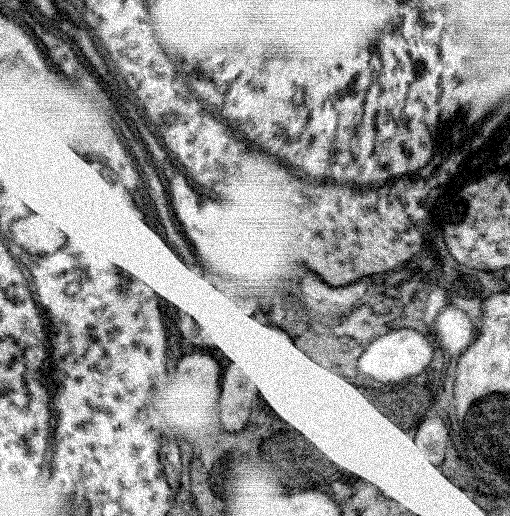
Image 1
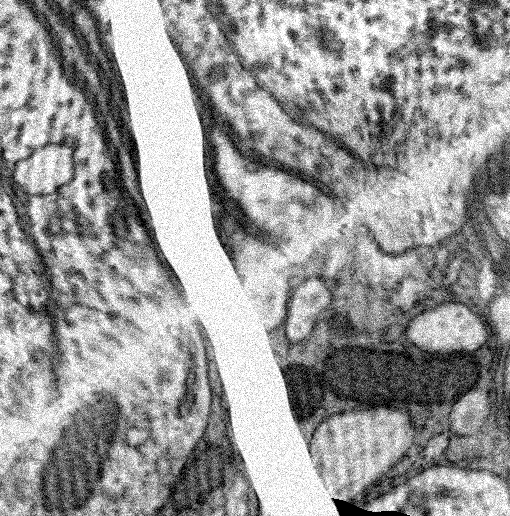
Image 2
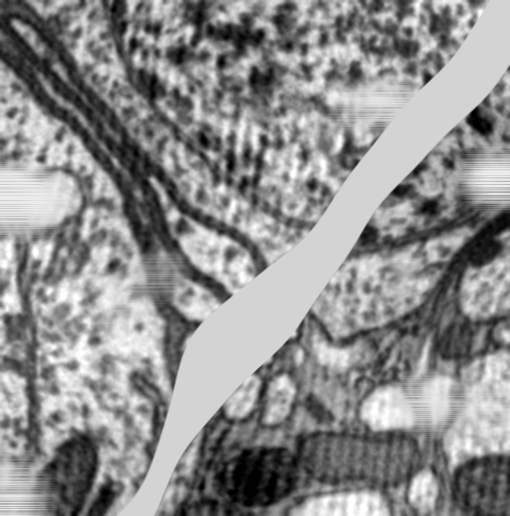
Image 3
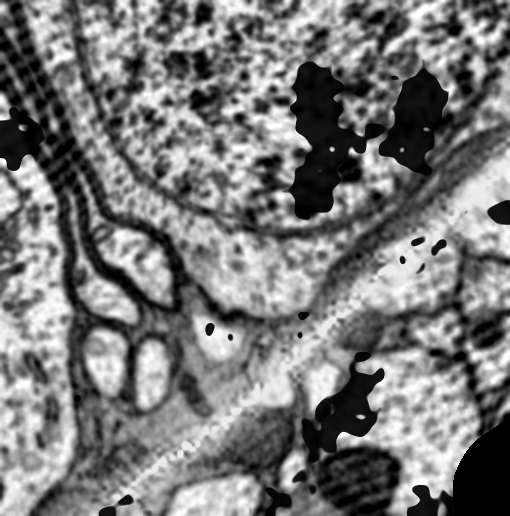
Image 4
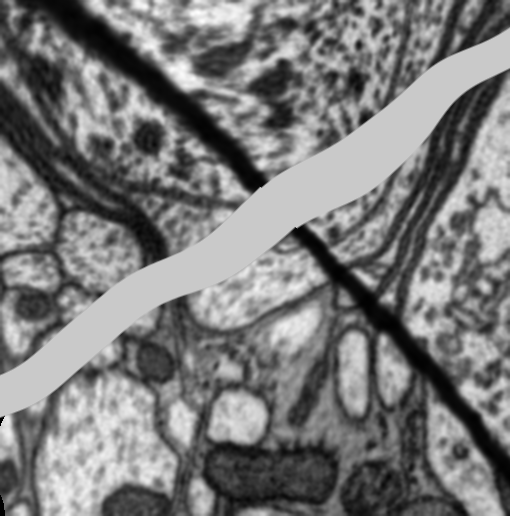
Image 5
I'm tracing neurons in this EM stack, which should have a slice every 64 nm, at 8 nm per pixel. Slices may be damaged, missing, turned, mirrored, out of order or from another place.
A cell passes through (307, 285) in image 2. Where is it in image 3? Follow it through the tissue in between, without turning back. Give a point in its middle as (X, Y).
(282, 391)

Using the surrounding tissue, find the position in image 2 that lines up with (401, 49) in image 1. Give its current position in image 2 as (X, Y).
(446, 49)

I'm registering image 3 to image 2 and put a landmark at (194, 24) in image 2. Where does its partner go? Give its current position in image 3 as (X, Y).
(119, 93)

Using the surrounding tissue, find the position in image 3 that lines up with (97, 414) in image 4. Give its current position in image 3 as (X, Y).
(226, 432)

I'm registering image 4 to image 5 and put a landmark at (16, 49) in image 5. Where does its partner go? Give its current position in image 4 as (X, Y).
(470, 106)

